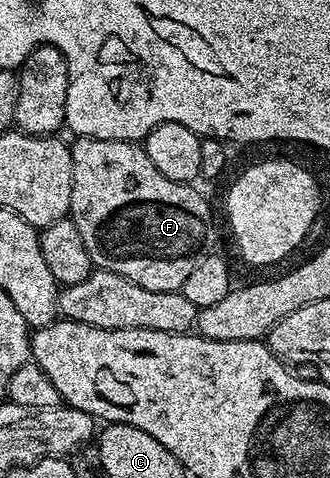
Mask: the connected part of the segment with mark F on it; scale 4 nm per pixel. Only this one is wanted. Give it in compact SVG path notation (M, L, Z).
M76 137L71 142L70 148L72 150L72 170L74 171L72 190L70 191L70 220L74 223L74 227L78 227L78 231L82 235L82 243L86 243L86 251L90 251L93 266L96 269L114 271L118 275L130 279L130 283L138 283L138 287L146 287L146 291L175 293L183 290L186 279L190 279L190 271L194 271L194 267L198 267L202 258L209 256L215 250L212 248L216 245L216 225L212 222L212 209L208 206L207 199L198 190L192 189L196 187L191 184L183 185L174 179L166 179L166 175L162 175L162 171L158 171L158 167L154 167L154 163L150 163L150 155L146 155L143 144L134 141Z

